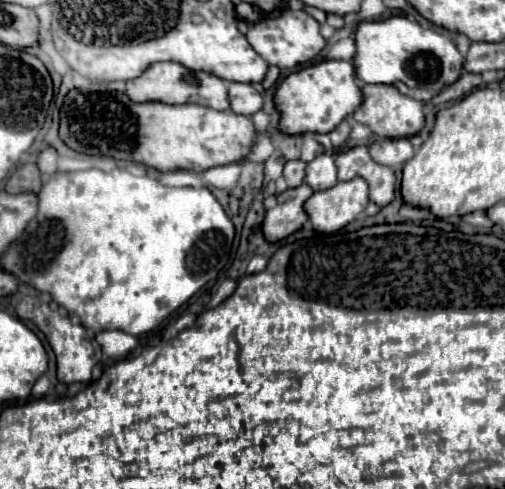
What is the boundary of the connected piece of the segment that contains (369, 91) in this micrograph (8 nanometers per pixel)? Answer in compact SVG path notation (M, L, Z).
M360 83L362 91L366 95L366 99L362 101L362 107L358 107L358 111L354 113L354 119L368 125L376 135L380 137L412 137L416 133L420 133L420 129L426 123L426 109L422 101L416 101L404 93L400 93L396 87L392 85L366 85Z

